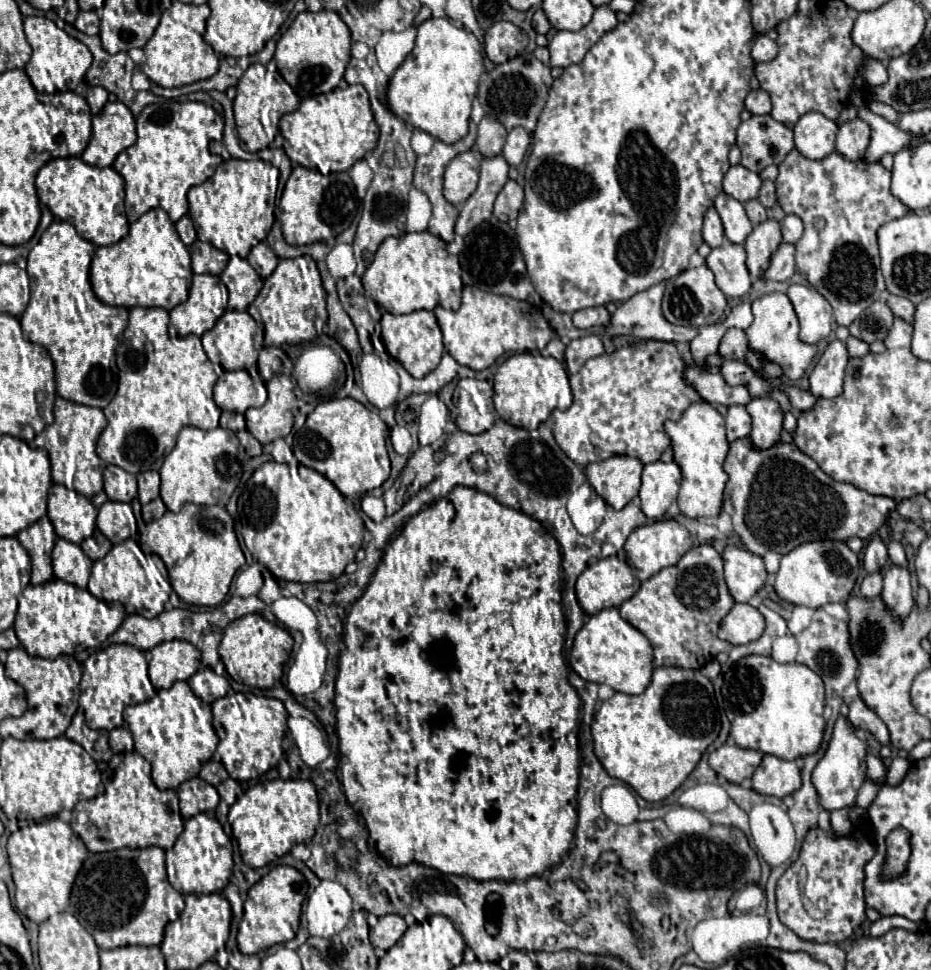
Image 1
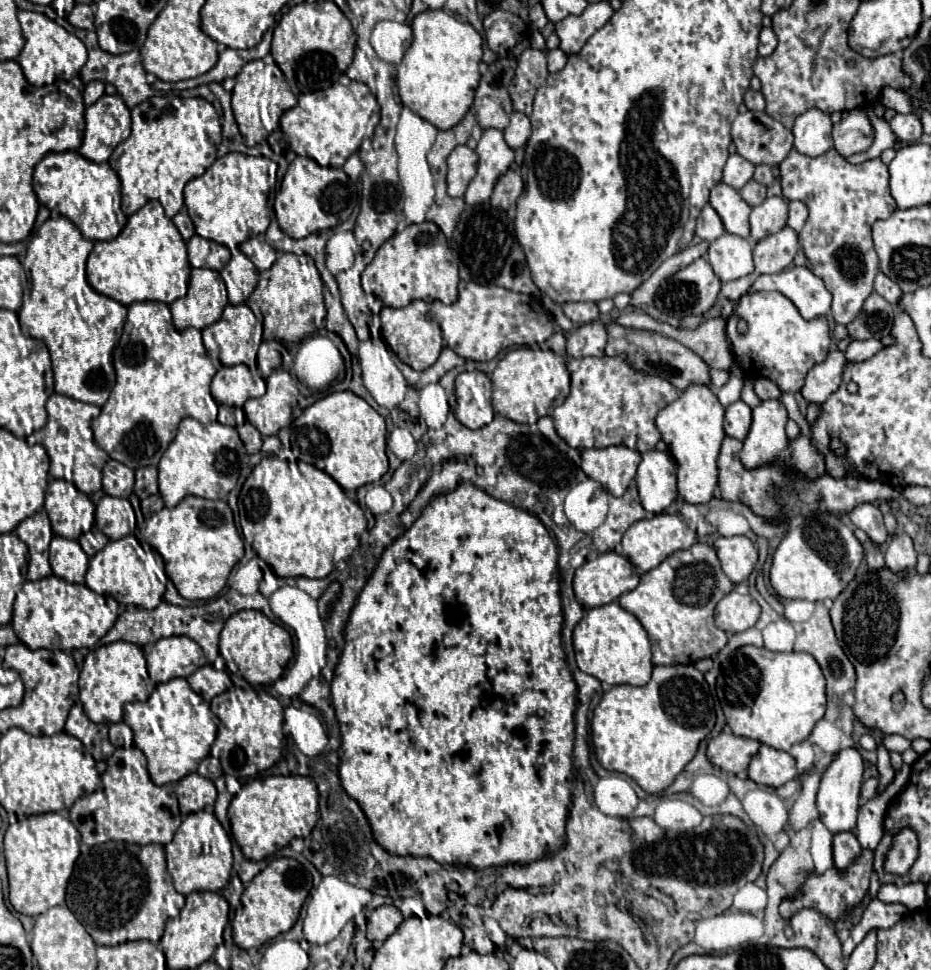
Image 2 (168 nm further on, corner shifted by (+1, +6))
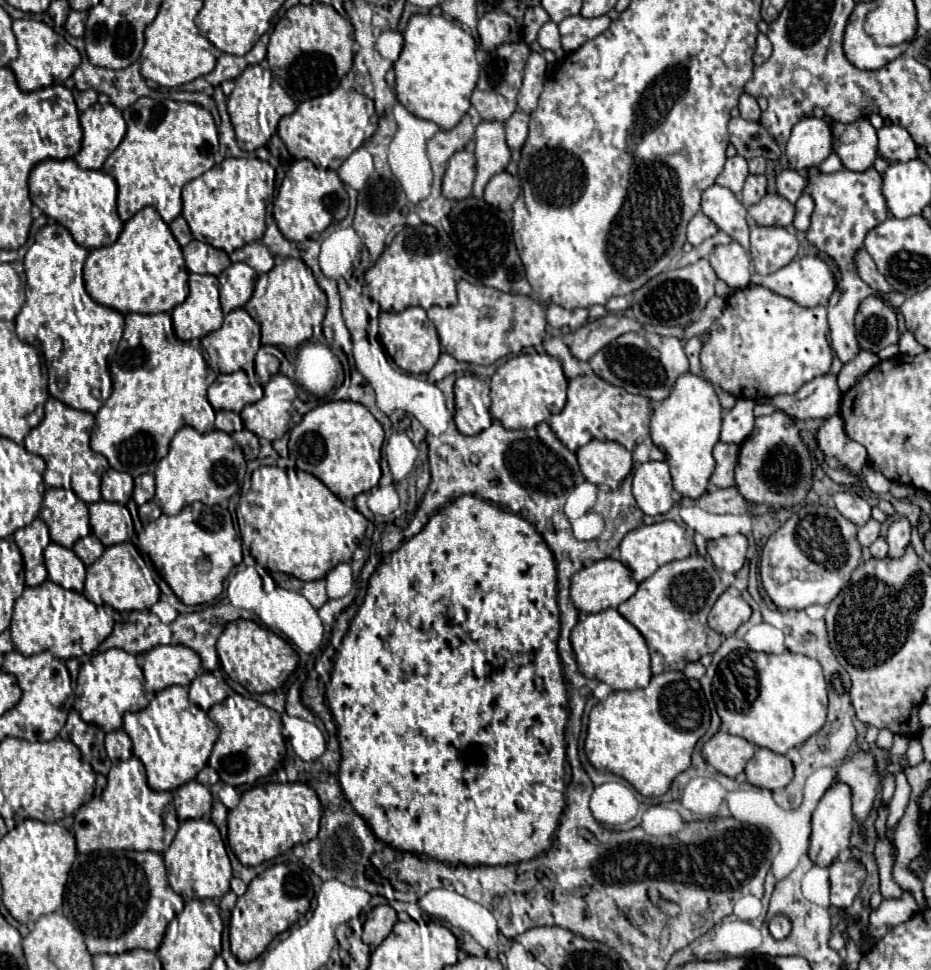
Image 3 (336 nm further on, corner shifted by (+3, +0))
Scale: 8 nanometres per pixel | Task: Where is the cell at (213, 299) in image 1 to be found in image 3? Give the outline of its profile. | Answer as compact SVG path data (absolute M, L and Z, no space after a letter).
M190 273L190 293L184 303L171 312L174 331L180 339L202 339L220 329L224 313L218 299L218 279L214 275Z

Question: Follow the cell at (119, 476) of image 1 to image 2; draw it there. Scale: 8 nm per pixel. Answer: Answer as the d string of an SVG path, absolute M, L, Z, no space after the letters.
M106 461L102 469L102 485L104 493L112 497L130 497L134 489L134 471L120 461Z

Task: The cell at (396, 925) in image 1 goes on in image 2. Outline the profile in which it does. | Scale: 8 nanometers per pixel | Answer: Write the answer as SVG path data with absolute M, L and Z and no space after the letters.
M382 905L374 909L368 917L368 939L380 941L380 943L386 941L402 921L404 917L394 905Z

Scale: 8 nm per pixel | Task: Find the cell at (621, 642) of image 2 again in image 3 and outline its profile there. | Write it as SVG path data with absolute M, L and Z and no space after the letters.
M616 609L584 615L572 629L570 641L576 655L578 671L584 677L608 683L612 689L642 689L648 685L652 677L648 645L640 631Z

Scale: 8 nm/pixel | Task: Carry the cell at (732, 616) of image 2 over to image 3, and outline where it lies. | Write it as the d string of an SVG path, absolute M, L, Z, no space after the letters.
M724 591L708 615L708 625L720 635L728 637L744 621L748 621L750 615L752 615L752 609L740 595L732 595L730 591Z

